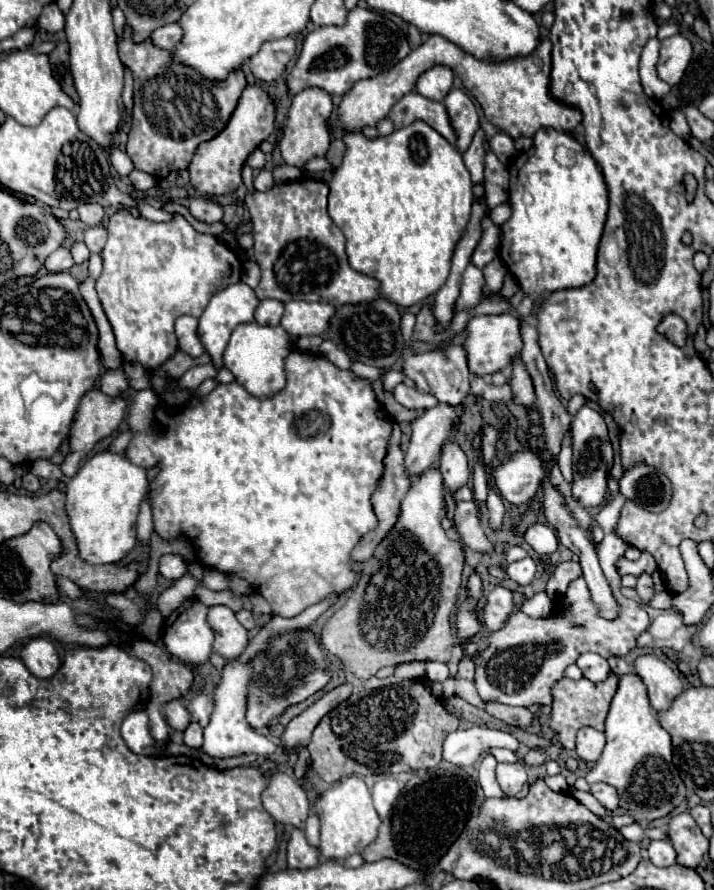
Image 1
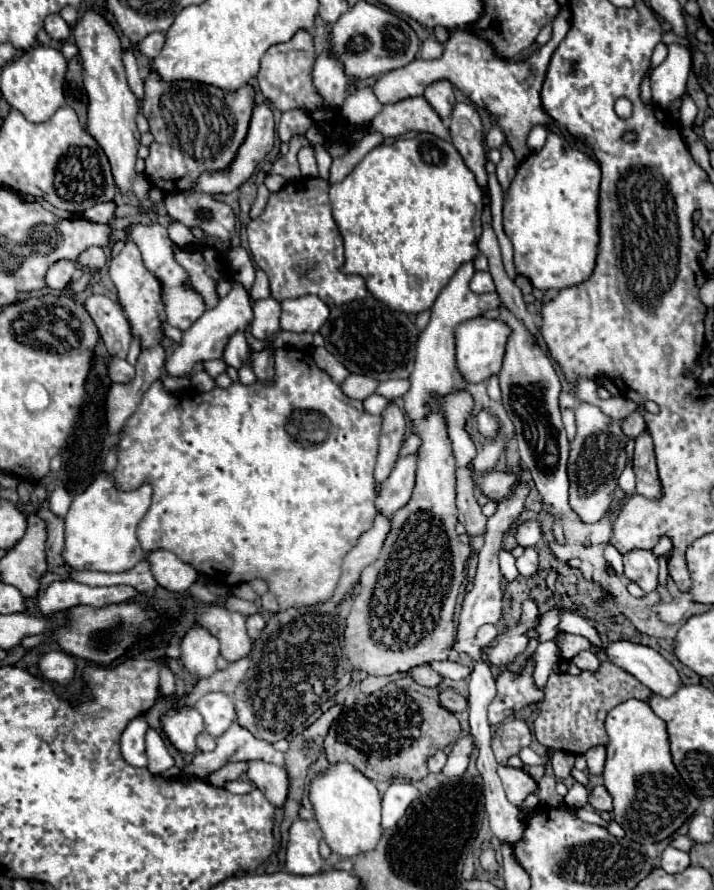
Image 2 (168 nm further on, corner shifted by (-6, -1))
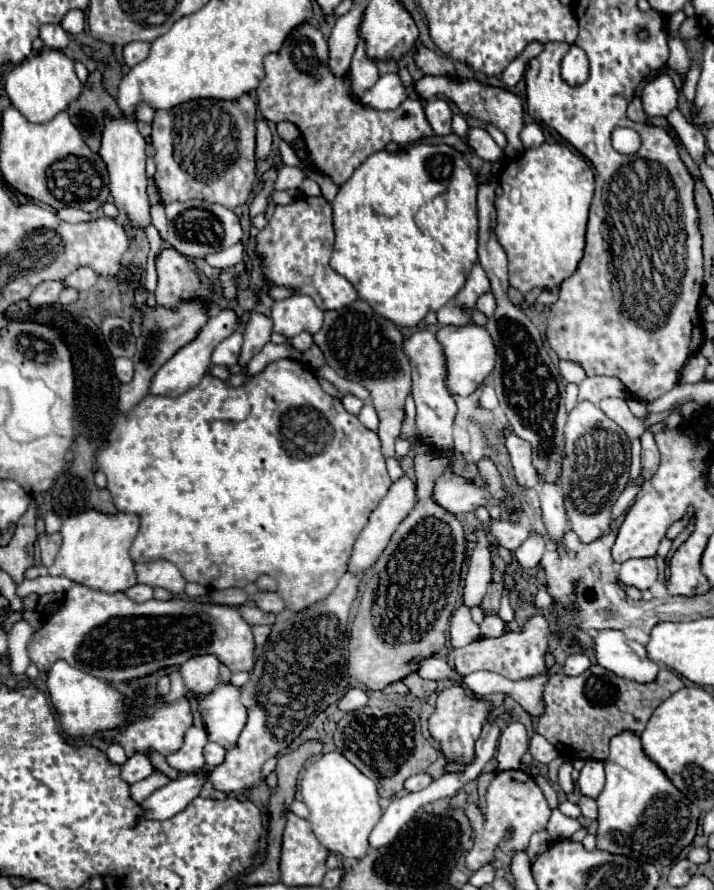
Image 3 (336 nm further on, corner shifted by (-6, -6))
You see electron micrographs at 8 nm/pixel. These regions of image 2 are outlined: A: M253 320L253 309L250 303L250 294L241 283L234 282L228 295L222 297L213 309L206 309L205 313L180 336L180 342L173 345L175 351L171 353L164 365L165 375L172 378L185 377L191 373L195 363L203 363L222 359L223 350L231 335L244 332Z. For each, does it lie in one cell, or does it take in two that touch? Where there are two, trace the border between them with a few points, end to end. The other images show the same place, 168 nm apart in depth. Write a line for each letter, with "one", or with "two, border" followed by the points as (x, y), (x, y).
A: one

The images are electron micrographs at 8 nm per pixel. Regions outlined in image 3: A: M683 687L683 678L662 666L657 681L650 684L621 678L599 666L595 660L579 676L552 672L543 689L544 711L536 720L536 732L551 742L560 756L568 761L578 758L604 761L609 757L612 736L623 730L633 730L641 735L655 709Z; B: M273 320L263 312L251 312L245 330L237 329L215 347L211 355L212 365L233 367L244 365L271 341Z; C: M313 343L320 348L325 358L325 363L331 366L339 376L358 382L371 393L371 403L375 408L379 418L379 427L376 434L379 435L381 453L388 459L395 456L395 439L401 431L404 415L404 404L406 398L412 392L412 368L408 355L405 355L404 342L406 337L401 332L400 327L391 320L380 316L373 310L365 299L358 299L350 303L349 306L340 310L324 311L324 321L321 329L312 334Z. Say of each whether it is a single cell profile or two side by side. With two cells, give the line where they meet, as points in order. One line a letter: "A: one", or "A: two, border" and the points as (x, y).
A: one
B: two, border (242, 331), (242, 344), (238, 364)
C: one

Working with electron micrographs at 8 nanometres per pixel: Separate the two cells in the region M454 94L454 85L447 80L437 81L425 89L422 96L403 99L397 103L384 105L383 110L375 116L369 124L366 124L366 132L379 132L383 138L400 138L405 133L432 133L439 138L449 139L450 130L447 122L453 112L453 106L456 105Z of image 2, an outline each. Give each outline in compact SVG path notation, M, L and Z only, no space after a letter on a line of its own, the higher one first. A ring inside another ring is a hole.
M447 80L437 81L425 89L422 97L425 97L427 103L433 107L444 123L450 120L453 106L456 105L454 85Z
M411 97L397 103L384 105L383 110L366 124L366 132L379 132L383 138L400 138L405 133L432 133L449 139L450 130L425 97Z

